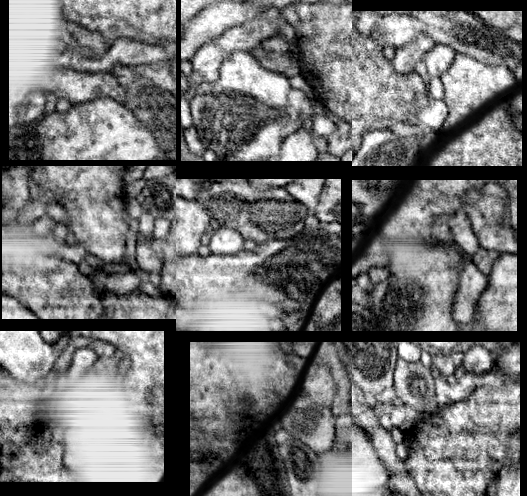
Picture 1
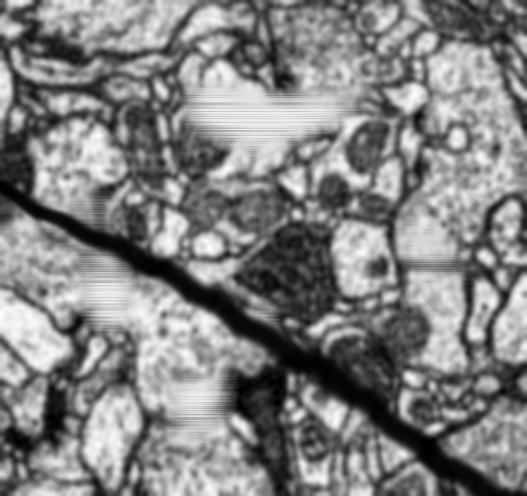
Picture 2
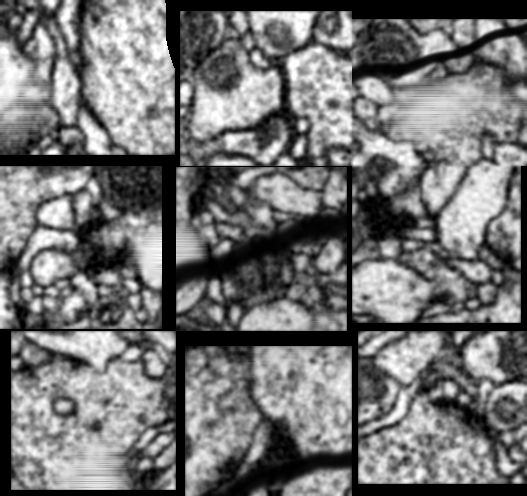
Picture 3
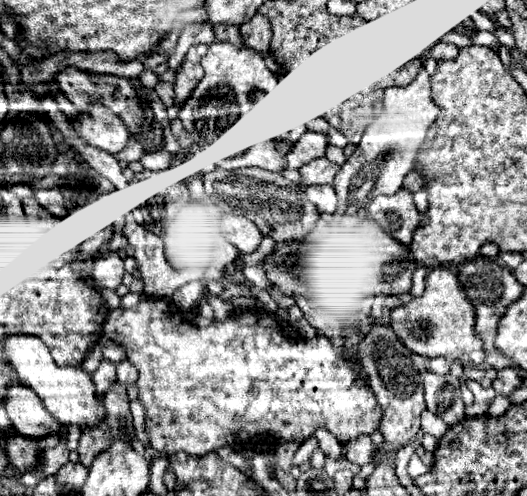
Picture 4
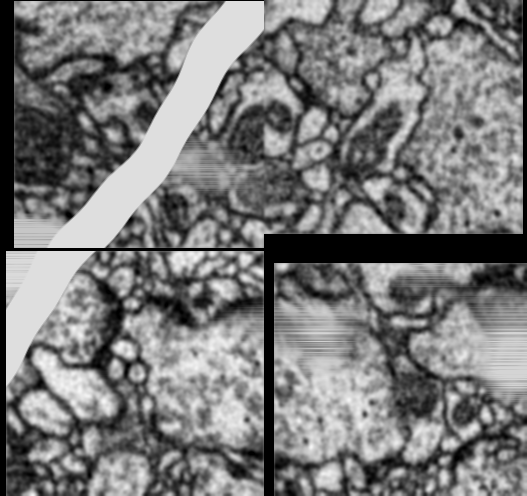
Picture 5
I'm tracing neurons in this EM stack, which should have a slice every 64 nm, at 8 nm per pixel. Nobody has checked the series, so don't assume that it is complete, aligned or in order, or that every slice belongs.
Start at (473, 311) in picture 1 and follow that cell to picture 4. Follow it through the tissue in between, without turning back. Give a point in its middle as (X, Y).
(489, 285)

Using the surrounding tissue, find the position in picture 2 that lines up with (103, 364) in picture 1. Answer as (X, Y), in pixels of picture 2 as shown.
(115, 351)

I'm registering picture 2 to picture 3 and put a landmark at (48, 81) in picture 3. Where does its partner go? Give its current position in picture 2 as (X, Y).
(105, 106)

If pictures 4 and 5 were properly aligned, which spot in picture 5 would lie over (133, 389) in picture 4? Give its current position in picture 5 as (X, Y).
(139, 385)

